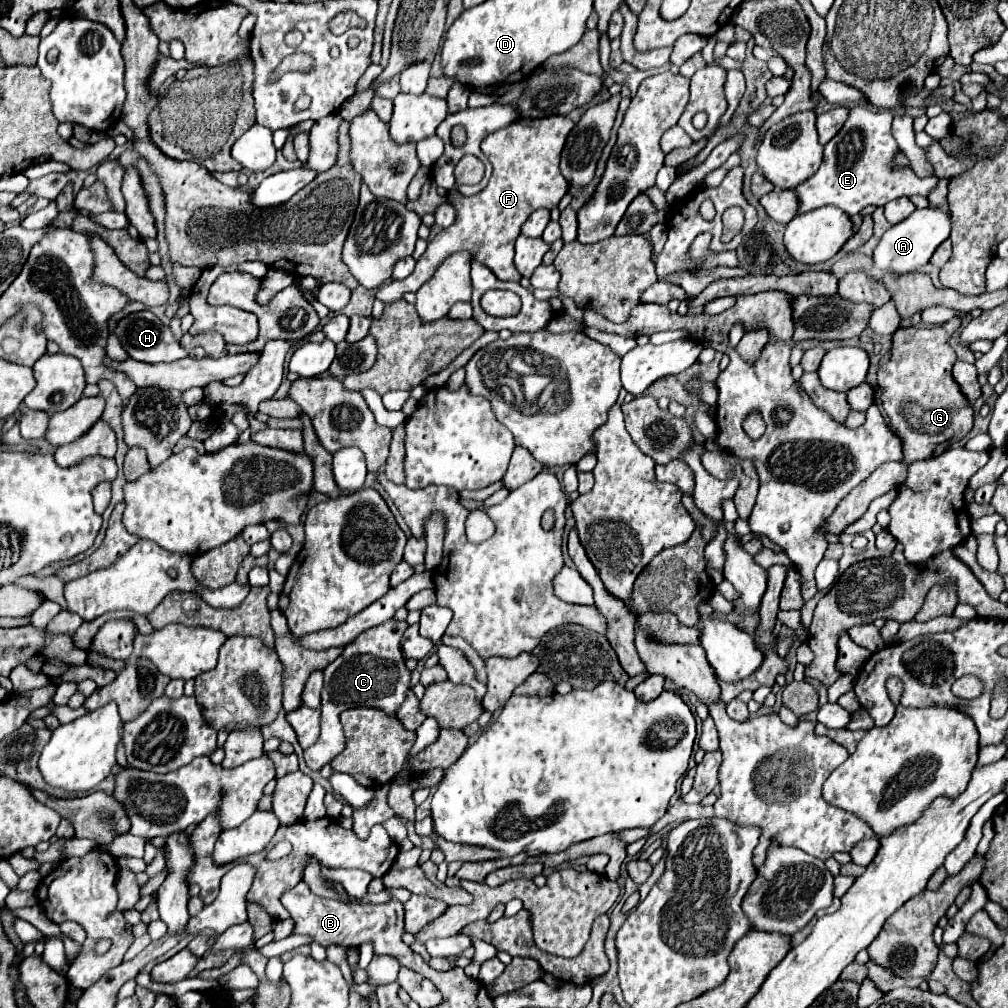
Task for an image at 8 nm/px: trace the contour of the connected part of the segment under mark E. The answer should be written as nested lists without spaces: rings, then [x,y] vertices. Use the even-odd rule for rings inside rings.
[[[856,105],[850,111],[846,123],[838,131],[834,139],[824,145],[824,161],[820,169],[810,175],[802,185],[796,187],[800,197],[800,211],[806,213],[818,209],[822,205],[836,205],[844,213],[858,215],[864,207],[884,207],[888,201],[910,195],[928,195],[932,187],[936,187],[936,177],[916,177],[910,169],[892,169],[892,157],[898,151],[898,145],[892,137],[892,119],[890,111],[872,111],[864,105]],[[864,141],[868,151],[848,151],[856,149],[856,143]]]

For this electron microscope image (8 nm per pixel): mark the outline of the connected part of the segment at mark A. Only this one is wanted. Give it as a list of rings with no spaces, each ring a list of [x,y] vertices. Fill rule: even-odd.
[[[938,207],[916,209],[906,221],[892,225],[880,239],[874,251],[874,265],[878,271],[894,271],[894,273],[910,273],[924,267],[932,253],[938,249],[942,241],[950,237],[950,215]]]

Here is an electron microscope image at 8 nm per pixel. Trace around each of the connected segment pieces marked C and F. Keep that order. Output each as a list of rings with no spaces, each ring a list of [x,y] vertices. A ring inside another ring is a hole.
[[[386,621],[358,635],[344,653],[324,669],[324,689],[322,689],[322,733],[320,739],[304,751],[304,761],[312,771],[320,771],[338,753],[344,751],[346,739],[340,725],[340,713],[350,707],[376,707],[386,715],[394,715],[410,689],[410,671],[404,665],[404,655],[400,649],[400,639],[406,631],[406,621]]]
[[[552,115],[552,117],[544,117],[544,119],[530,119],[530,117],[524,117],[504,129],[498,129],[494,133],[490,133],[484,141],[482,141],[482,153],[486,157],[490,157],[490,163],[494,167],[494,173],[490,177],[490,183],[488,187],[478,193],[478,195],[472,195],[472,197],[464,197],[460,195],[458,191],[450,191],[448,197],[452,201],[452,205],[456,207],[458,211],[458,217],[456,221],[448,227],[448,229],[442,229],[430,243],[428,243],[428,249],[426,253],[418,259],[416,263],[416,269],[412,275],[408,275],[406,279],[402,281],[392,281],[392,283],[386,283],[382,285],[378,291],[376,291],[376,299],[380,299],[384,305],[390,305],[390,303],[396,303],[400,299],[404,299],[406,293],[410,291],[418,291],[434,273],[436,269],[440,267],[440,263],[452,255],[452,253],[458,253],[458,251],[468,251],[474,259],[482,261],[488,269],[492,269],[492,273],[496,273],[496,277],[500,281],[520,281],[520,273],[516,273],[516,267],[514,267],[514,241],[516,237],[520,235],[520,227],[522,223],[528,219],[528,215],[540,207],[546,207],[546,209],[552,209],[560,203],[560,199],[564,197],[564,193],[568,191],[568,181],[564,179],[564,175],[560,173],[558,169],[558,163],[560,163],[560,153],[564,149],[564,143],[566,143],[566,137],[568,133],[574,129],[574,121],[564,117],[564,115]]]

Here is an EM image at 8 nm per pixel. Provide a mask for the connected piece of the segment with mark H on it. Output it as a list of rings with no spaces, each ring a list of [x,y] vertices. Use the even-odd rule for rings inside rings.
[[[150,311],[132,313],[122,319],[114,335],[122,341],[126,353],[142,363],[174,363],[188,357],[188,351],[176,341],[170,327]]]

